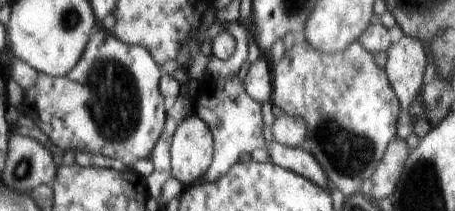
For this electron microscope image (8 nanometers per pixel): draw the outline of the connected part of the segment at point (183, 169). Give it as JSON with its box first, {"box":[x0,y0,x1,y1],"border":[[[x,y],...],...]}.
{"box":[170,113,214,187],"border":[[[195,113],[176,127],[170,144],[172,176],[184,187],[203,179],[214,157],[214,141],[206,123]]]}

